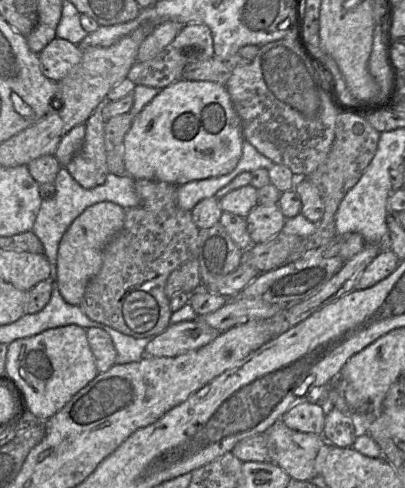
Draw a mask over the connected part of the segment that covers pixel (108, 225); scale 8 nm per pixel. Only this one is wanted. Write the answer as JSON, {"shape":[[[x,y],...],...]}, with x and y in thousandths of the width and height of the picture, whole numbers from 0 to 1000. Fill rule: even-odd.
{"shape":[[[257,412],[212,426],[156,482],[141,523],[141,584],[153,611],[195,627],[212,588],[252,547],[252,520],[264,498],[301,469],[309,430],[286,416]]]}

